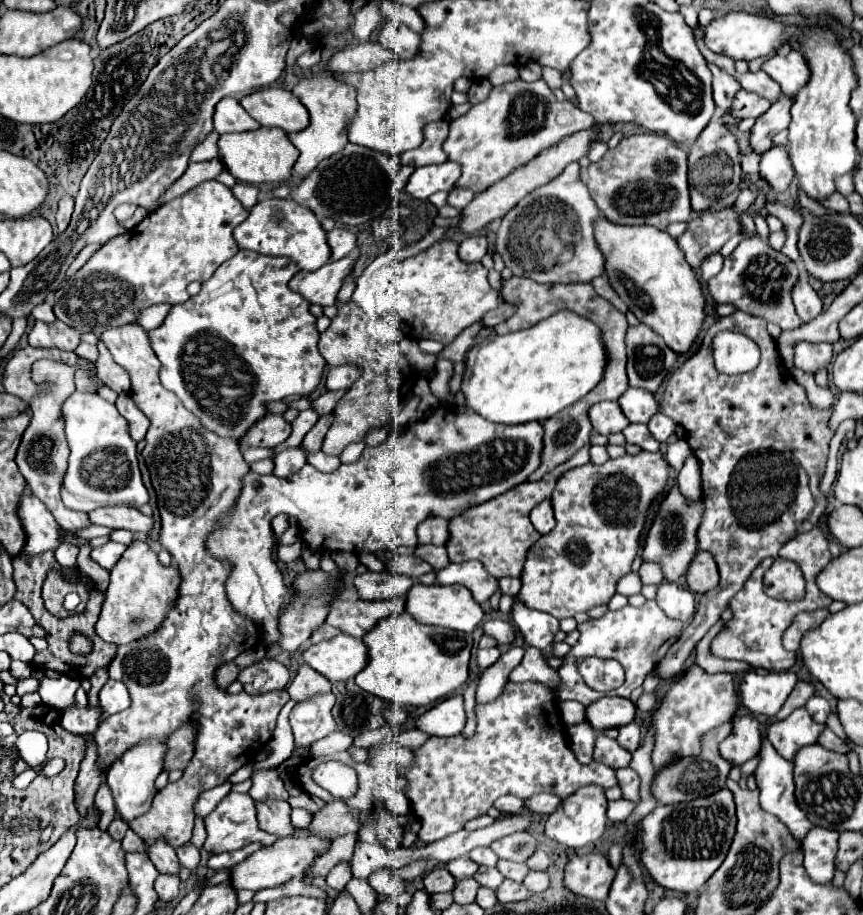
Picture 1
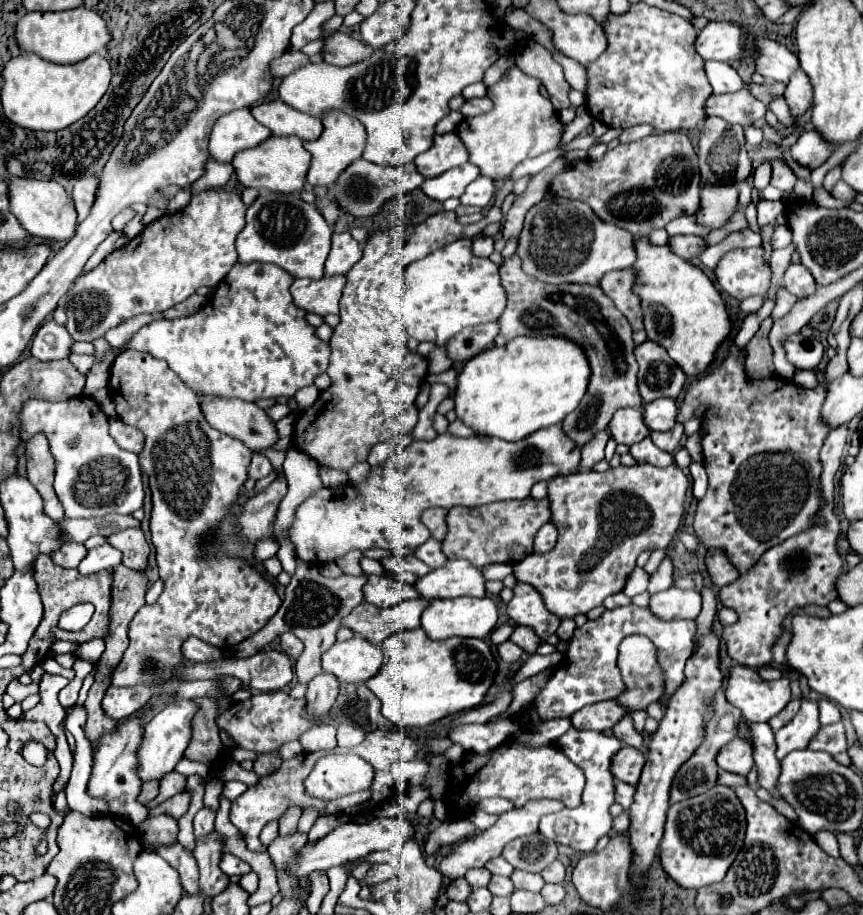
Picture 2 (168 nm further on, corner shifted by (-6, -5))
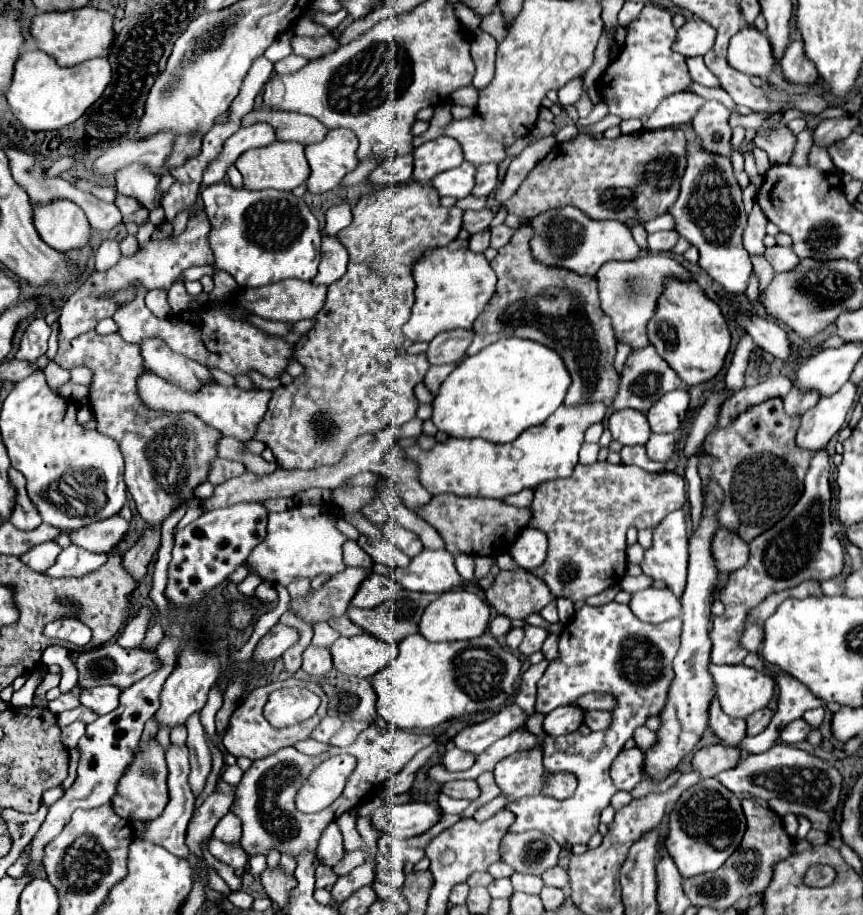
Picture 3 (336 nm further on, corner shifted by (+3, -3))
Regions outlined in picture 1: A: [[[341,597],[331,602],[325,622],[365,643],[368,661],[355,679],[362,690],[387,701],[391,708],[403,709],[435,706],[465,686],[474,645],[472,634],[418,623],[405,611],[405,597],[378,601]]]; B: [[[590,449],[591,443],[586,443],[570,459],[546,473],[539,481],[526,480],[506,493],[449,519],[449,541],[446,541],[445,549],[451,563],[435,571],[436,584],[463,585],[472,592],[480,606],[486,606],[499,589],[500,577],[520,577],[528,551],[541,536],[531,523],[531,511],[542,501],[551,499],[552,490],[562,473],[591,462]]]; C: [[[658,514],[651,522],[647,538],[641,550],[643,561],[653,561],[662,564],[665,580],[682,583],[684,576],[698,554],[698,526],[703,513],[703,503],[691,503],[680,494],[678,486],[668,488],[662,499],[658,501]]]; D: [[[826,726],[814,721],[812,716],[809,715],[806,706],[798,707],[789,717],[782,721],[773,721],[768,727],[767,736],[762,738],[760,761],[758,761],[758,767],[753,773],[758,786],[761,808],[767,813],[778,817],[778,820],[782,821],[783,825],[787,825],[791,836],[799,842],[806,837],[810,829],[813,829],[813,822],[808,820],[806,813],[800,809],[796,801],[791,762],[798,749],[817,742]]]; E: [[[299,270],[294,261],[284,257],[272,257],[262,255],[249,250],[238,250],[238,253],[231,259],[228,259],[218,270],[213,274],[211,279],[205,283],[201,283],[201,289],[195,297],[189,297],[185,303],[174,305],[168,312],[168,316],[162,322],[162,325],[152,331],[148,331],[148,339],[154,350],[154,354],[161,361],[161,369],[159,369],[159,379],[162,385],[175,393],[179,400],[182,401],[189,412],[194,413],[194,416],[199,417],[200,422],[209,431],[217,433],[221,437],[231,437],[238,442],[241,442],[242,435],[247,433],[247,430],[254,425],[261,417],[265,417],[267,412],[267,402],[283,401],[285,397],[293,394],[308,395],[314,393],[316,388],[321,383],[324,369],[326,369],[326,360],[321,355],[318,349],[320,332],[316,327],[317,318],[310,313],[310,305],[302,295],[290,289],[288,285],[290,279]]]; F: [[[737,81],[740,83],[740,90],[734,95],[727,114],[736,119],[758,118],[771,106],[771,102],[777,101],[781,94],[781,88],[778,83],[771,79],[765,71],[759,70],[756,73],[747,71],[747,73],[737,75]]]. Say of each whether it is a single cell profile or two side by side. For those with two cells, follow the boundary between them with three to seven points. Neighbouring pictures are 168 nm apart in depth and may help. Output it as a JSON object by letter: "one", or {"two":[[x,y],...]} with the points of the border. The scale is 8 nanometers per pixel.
{"A":{"two":[[404,611],[382,618],[363,639]]},"B":{"two":[[451,563],[474,559],[498,578]]},"C":"one","D":{"two":[[767,736],[773,748],[781,756],[791,761]]},"E":"one","F":{"two":[[741,88],[743,87],[746,90],[755,92],[771,101]]}}

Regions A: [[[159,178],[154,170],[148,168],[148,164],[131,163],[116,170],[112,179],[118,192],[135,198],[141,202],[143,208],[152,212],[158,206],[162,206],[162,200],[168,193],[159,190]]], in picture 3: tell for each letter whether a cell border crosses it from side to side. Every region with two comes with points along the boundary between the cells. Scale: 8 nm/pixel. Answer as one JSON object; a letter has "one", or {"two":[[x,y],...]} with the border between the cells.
{"A":"one"}

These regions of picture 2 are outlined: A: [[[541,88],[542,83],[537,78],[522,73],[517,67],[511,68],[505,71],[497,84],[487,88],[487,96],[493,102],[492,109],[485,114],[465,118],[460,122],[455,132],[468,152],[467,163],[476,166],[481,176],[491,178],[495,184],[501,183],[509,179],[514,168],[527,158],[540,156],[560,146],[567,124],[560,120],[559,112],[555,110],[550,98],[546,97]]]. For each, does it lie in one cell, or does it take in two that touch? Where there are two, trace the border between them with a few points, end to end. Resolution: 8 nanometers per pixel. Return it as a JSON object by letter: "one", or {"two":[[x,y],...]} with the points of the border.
{"A":"one"}

